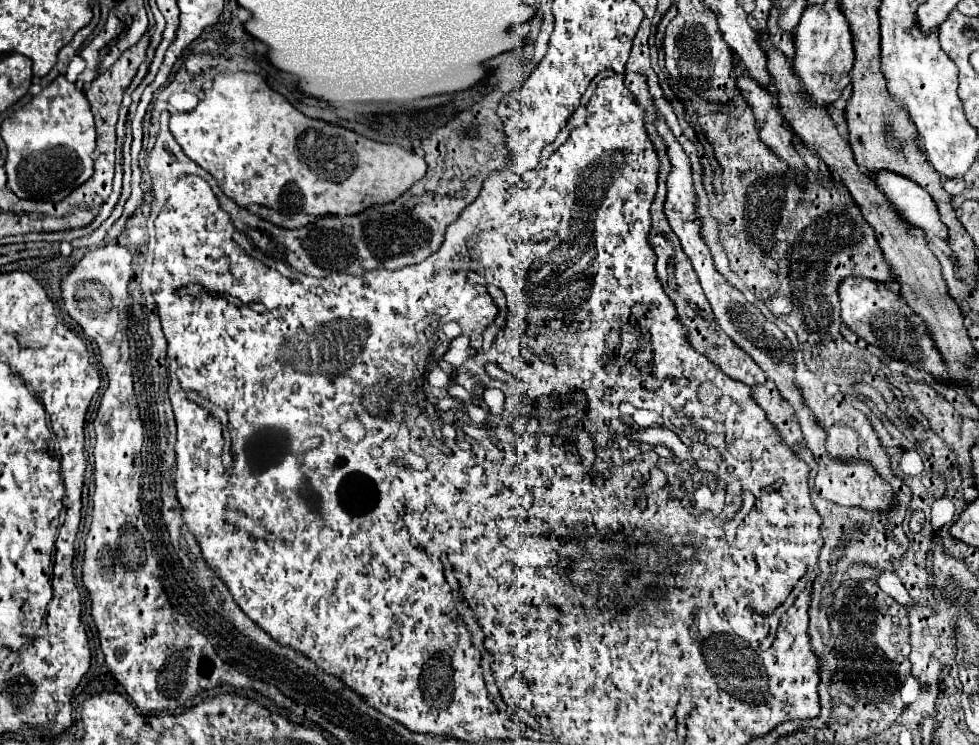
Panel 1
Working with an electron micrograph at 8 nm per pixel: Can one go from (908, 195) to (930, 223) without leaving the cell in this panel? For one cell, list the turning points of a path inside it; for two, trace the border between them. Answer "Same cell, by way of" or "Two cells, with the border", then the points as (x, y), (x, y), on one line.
Same cell, by way of (918, 209)

